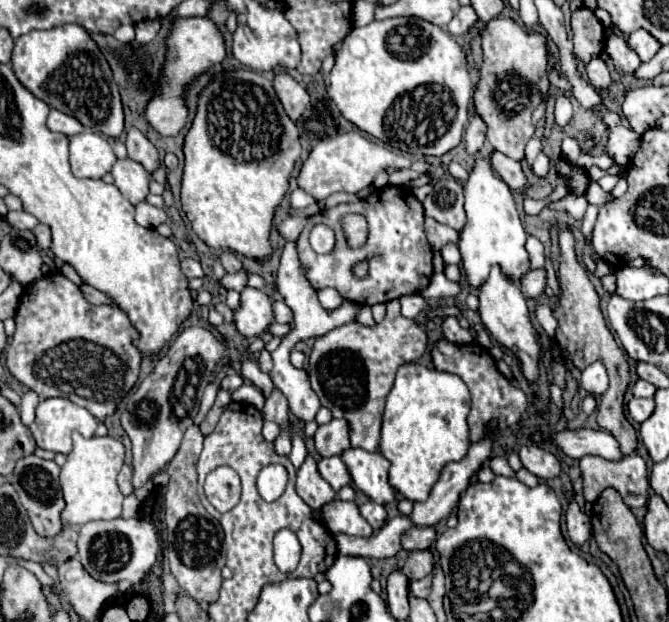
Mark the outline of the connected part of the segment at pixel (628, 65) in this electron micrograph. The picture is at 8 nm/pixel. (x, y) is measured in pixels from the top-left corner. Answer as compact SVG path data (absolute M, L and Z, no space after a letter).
M611 32L611 36L607 38L607 44L605 44L605 52L611 56L615 68L621 74L633 74L635 68L641 64L637 52L633 48L629 48L627 40L621 34Z

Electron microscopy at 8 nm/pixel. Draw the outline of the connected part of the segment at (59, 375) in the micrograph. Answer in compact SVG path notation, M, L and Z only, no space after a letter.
M49 272L25 288L15 314L15 324L17 330L5 350L7 368L21 384L35 390L43 398L67 398L89 410L95 418L103 420L115 412L121 398L137 382L143 356L135 346L139 332L129 322L127 314L121 308L89 304L79 286L67 280L61 272Z

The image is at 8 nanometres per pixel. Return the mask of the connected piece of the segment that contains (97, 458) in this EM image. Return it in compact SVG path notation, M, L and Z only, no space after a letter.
M73 434L73 450L61 468L61 490L65 498L63 520L69 526L81 526L91 520L113 520L121 516L123 494L117 486L117 474L125 462L125 446L111 438L83 438Z

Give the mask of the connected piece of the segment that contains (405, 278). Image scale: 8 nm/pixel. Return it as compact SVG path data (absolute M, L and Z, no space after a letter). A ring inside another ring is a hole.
M385 186L375 190L369 198L359 200L357 204L339 204L335 208L327 208L315 216L309 216L299 240L297 240L297 252L299 262L305 268L305 278L315 290L323 288L335 288L345 300L373 306L379 302L389 302L407 294L419 294L423 288L427 288L431 276L433 276L433 252L425 238L423 230L423 206L421 202L401 186ZM345 214L361 214L369 224L369 238L361 248L351 248L347 244L343 222L341 218ZM315 224L327 224L337 234L337 244L331 254L315 254L309 246L309 232ZM361 260L369 262L369 272L365 278L357 278L353 274L353 266Z

